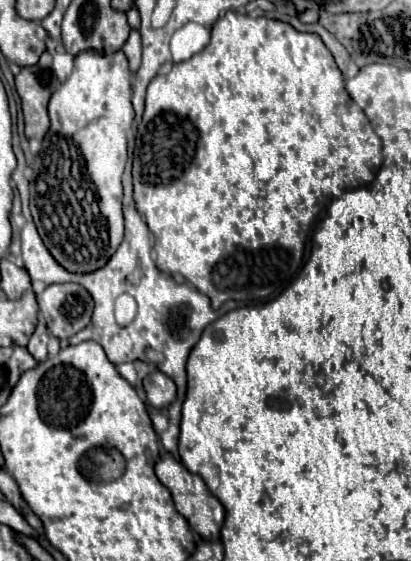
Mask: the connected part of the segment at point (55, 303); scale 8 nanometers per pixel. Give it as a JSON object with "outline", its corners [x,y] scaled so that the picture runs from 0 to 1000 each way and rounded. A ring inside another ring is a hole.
{"outline":[[[185,504],[117,508],[92,526],[92,544],[117,590],[136,604],[165,604],[224,569],[224,529]]]}

